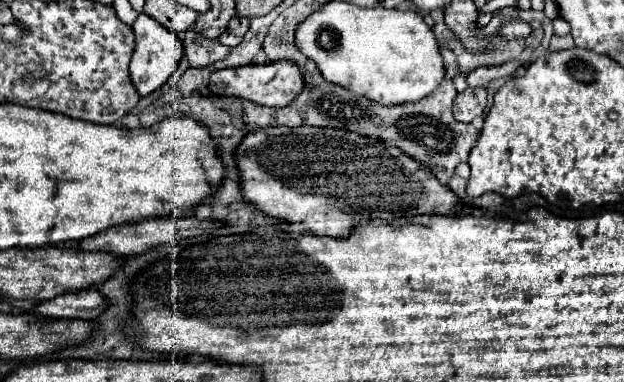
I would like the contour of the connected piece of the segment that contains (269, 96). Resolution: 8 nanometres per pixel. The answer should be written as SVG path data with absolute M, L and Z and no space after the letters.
M275 61L265 65L243 65L235 69L215 71L209 79L209 89L215 95L223 97L239 97L253 103L261 103L267 107L285 107L303 91L303 75L293 61Z

